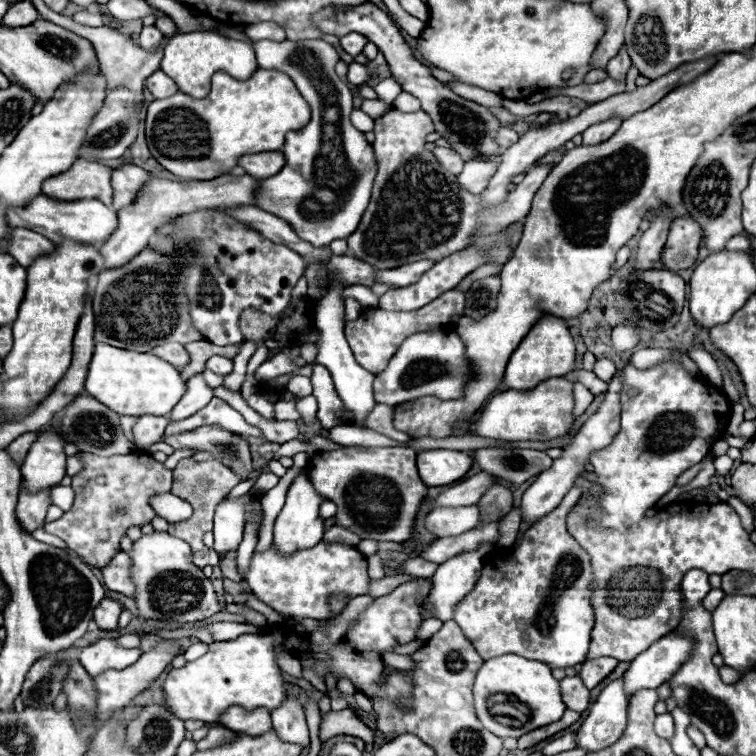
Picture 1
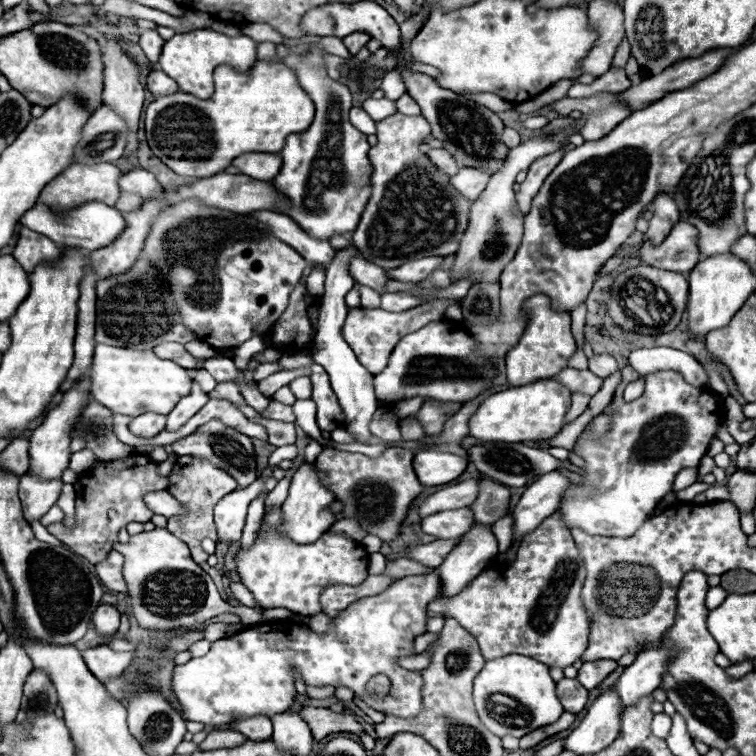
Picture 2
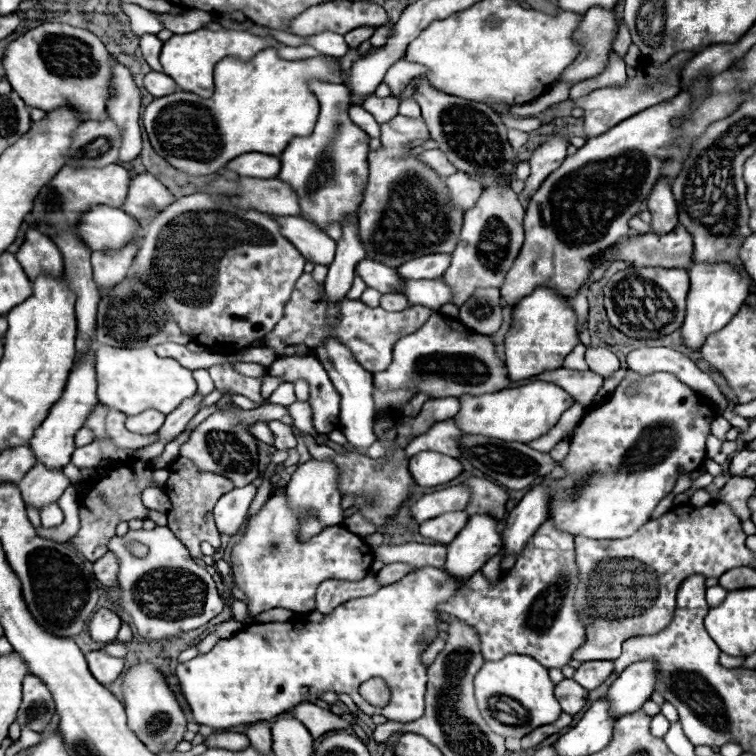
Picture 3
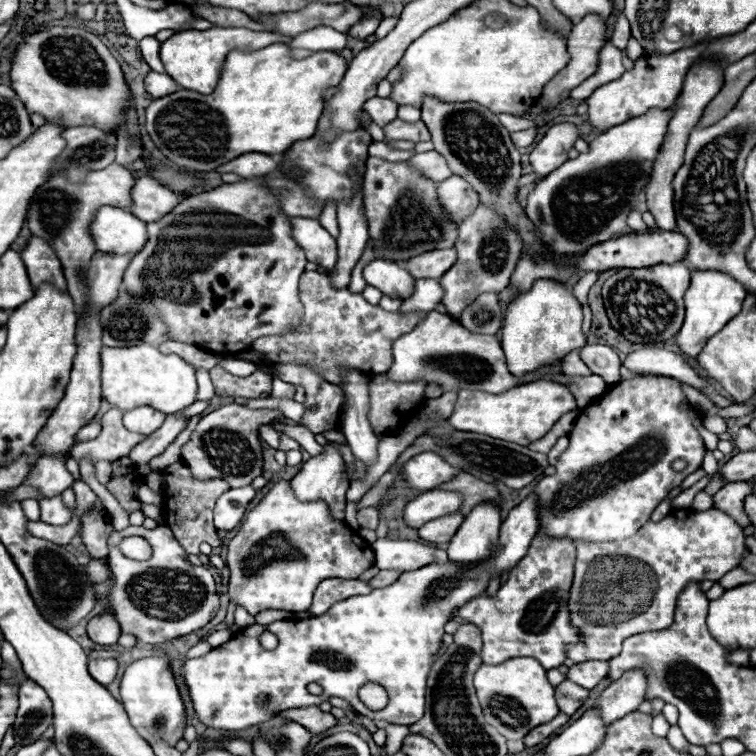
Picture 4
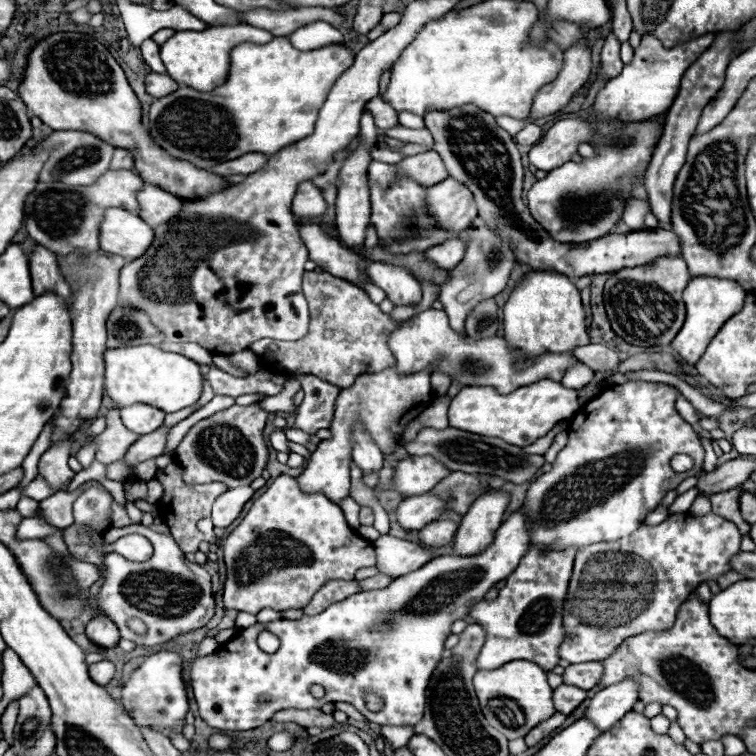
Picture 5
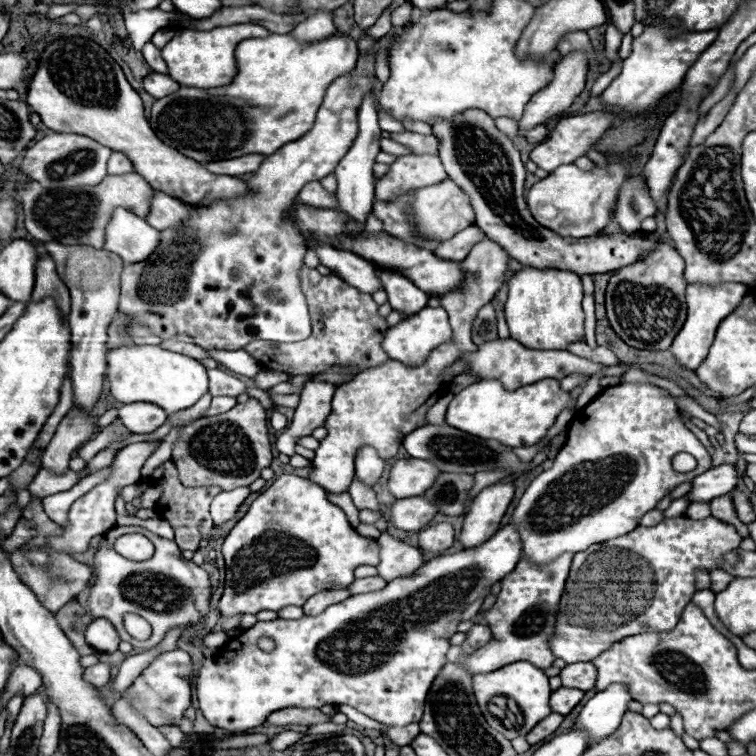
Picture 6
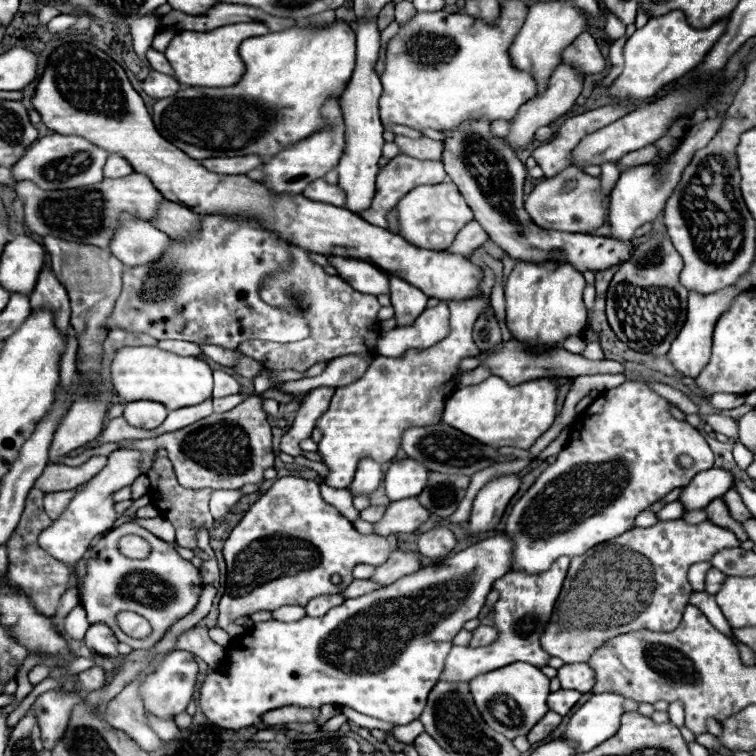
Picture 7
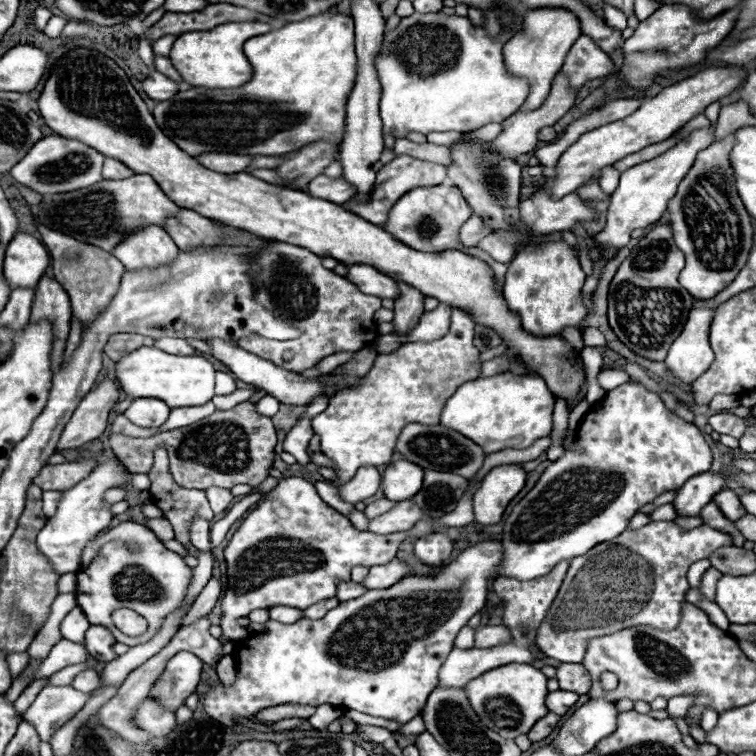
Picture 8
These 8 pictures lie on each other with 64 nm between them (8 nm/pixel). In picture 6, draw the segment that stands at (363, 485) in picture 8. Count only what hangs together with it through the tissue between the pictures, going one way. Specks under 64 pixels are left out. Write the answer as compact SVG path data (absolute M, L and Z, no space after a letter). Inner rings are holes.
M368 446L358 448L358 452L356 452L356 476L364 484L374 486L382 474L382 468L384 468L384 460L376 454L374 448L368 448Z

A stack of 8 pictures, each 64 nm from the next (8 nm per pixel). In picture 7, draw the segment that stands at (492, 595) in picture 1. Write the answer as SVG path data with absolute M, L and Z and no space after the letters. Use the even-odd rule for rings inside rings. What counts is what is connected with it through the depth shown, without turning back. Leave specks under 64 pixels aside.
M562 556L552 564L548 572L540 574L526 574L526 572L508 572L500 580L494 582L496 590L500 592L500 600L494 606L494 626L498 630L498 640L490 646L482 648L470 648L453 645L446 658L446 666L442 676L446 680L462 680L468 682L484 672L492 672L496 668L514 664L514 662L528 662L538 668L548 666L548 652L540 648L540 632L544 630L544 624L548 624L556 598L562 590L562 582L566 578L570 558Z

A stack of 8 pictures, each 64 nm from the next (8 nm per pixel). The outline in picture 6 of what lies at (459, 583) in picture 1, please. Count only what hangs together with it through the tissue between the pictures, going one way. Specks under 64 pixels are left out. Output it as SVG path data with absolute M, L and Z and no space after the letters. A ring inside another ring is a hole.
M492 484L484 488L470 504L458 542L464 548L476 548L490 540L500 528L502 516L514 496L512 484Z

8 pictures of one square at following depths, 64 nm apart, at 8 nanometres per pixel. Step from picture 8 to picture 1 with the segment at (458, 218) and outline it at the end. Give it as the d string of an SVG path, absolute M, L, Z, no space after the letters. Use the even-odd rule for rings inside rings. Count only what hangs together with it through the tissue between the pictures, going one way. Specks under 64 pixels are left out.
M500 156L468 160L464 164L464 170L458 174L458 182L464 188L468 188L468 192L480 194L488 186L488 180L496 174L498 166L500 166Z

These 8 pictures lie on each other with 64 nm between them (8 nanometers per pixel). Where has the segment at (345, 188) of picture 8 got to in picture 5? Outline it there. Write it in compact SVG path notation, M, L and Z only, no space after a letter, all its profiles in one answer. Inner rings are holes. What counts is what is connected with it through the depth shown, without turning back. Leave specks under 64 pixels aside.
M304 182L298 186L290 210L296 218L318 218L326 210L326 200L312 182Z

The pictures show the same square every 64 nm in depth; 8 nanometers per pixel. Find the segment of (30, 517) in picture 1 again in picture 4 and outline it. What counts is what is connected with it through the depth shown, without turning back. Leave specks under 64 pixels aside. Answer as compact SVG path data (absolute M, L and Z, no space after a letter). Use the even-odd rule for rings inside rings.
M44 456L44 458L38 458L30 474L26 476L24 484L34 486L42 494L42 498L48 498L48 496L60 496L66 488L74 484L74 478L66 470L62 460Z

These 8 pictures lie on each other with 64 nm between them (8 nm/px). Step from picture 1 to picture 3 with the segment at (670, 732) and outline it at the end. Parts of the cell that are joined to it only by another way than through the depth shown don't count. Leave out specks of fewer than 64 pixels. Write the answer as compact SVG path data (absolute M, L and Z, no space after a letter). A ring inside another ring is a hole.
M656 714L654 718L652 718L652 734L654 736L658 736L658 738L662 738L666 732L668 732L668 728L670 728L670 722L662 716L662 714Z

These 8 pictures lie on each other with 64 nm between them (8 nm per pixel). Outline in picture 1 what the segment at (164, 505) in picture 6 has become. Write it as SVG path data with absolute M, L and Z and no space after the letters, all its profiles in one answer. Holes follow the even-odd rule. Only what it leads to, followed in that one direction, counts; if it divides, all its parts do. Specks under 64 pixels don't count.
M198 452L192 458L184 458L174 468L172 494L190 502L192 508L194 508L194 514L186 522L170 524L168 532L178 534L178 538L186 540L192 546L193 562L200 568L204 568L208 564L208 548L202 544L202 536L204 536L204 532L212 530L212 518L214 518L214 512L216 512L216 504L220 504L220 500L224 500L226 494L240 482L242 482L242 478L238 474L234 474L232 468L224 466L220 460L216 460L208 452Z

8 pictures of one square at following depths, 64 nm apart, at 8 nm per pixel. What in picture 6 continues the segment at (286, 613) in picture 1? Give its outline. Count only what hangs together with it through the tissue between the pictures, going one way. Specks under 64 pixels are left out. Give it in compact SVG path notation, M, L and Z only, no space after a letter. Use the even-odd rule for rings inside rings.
M282 474L274 484L262 492L246 516L230 530L222 544L226 560L226 586L220 598L222 616L258 614L260 610L282 610L284 606L304 606L310 596L320 590L346 588L354 582L354 570L358 566L376 566L378 542L374 538L360 536L346 520L346 514L326 498L326 492L294 474Z

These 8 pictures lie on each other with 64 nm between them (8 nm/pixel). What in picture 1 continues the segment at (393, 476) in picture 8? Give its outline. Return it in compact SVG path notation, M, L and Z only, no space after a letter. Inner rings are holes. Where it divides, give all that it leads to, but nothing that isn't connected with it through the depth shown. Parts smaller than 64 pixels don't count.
M424 450L416 464L426 486L446 486L460 480L472 466L474 458L458 450Z

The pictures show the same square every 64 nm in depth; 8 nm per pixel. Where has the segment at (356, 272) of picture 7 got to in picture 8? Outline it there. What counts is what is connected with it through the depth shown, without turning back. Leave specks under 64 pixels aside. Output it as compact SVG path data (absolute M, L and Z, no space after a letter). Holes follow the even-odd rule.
M344 264L348 270L348 280L352 284L356 284L360 288L360 292L370 294L370 296L378 296L378 298L396 298L398 296L398 288L396 282L378 272L372 266L364 266L364 264Z

